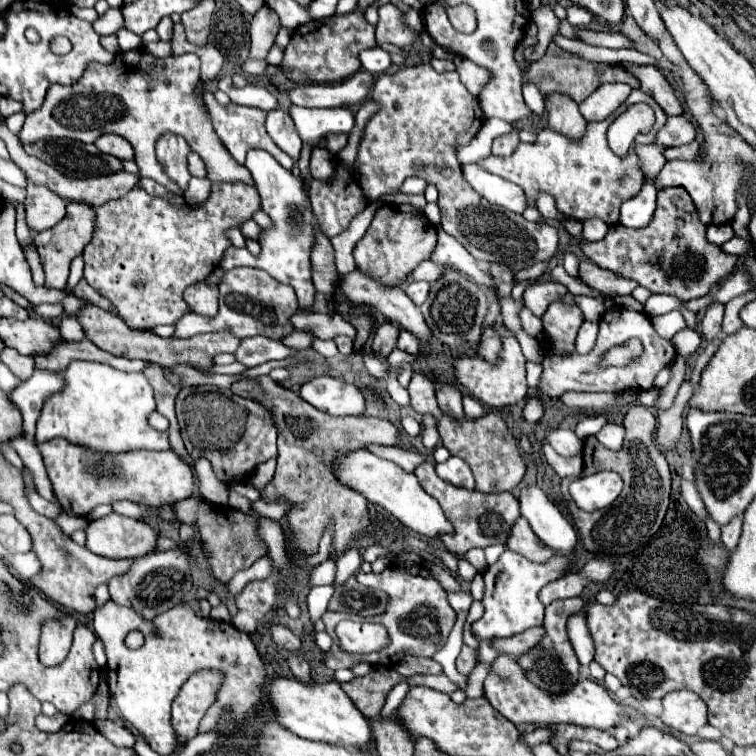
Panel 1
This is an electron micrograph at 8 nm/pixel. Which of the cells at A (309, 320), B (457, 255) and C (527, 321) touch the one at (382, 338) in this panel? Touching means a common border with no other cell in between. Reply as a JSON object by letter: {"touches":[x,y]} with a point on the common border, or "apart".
{"A":"apart","B":"apart","C":"apart"}

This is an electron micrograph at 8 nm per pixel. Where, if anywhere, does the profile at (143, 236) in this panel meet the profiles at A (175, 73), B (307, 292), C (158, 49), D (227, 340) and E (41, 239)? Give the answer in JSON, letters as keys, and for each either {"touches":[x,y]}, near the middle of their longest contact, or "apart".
{"A":{"touches":[233,181]},"B":{"touches":[258,195]},"C":"apart","D":{"touches":[130,325]},"E":{"touches":[91,233]}}

